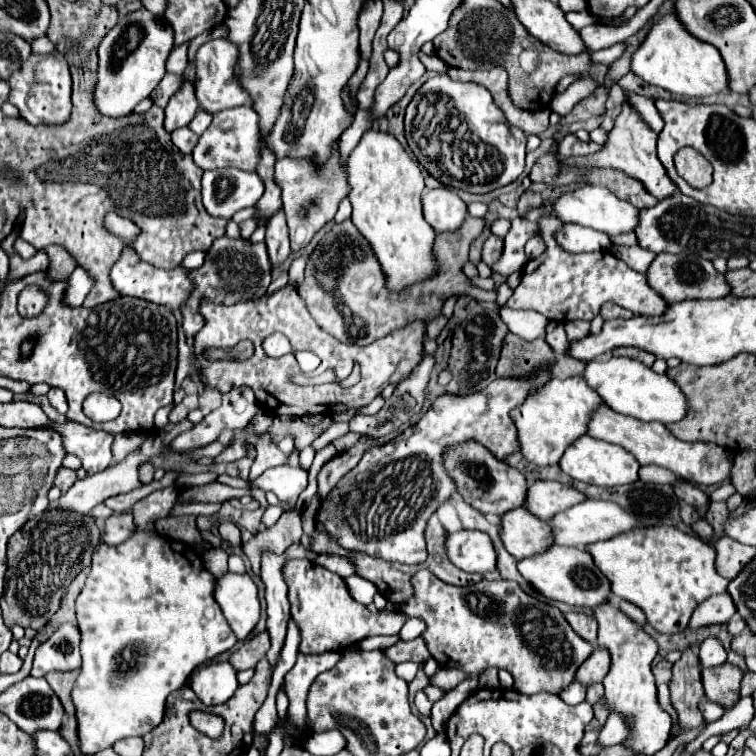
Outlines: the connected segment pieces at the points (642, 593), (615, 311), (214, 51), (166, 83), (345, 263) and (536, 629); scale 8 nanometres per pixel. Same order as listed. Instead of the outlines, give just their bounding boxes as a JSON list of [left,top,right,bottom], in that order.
[[588,526,728,634],[600,302,634,320],[196,38,252,114],[152,74,186,106],[298,218,484,346],[400,570,592,734]]

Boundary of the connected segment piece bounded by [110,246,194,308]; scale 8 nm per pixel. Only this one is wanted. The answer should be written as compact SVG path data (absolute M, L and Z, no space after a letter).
M126 246L125 249L127 249L126 252L118 258L118 262L110 270L110 280L116 286L120 296L142 298L142 300L170 306L170 308L180 308L182 302L186 302L186 296L190 296L190 290L194 288L194 284L186 278L184 268L174 268L173 270L154 268L154 266L142 262L140 258L136 258L131 246Z

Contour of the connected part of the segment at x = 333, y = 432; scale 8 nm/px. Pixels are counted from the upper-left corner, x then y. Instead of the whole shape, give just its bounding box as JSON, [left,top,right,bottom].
[312,422,348,452]

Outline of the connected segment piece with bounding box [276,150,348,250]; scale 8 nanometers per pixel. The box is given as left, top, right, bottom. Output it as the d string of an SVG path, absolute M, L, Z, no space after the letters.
M334 150L334 162L330 162L330 166L322 170L322 174L314 174L314 170L306 166L306 162L294 162L294 158L284 158L282 162L276 162L276 182L282 188L292 250L304 248L324 224L334 220L340 200L348 194L346 170L340 166L338 150Z

